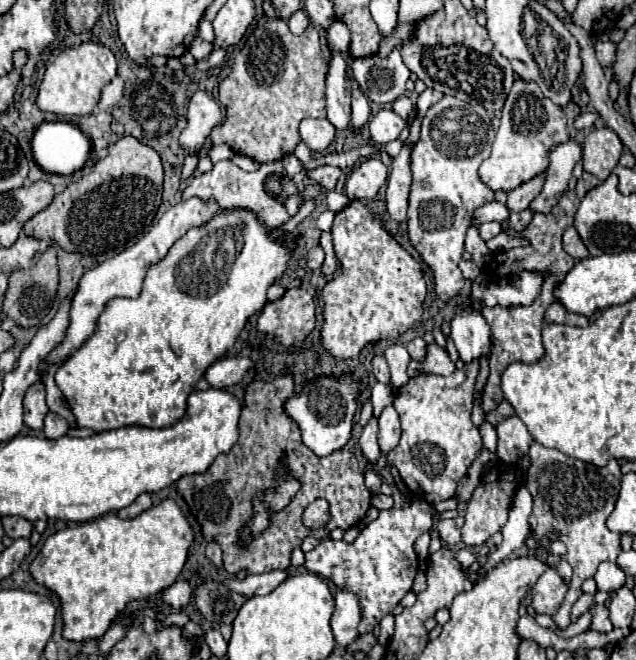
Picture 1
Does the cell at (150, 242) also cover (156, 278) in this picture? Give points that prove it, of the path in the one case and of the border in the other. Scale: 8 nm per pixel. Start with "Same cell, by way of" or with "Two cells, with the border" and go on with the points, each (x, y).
Two cells, with the border (122, 297), (136, 299), (141, 294), (143, 281), (148, 270), (154, 264), (160, 262), (168, 254), (170, 248), (186, 232), (189, 232)

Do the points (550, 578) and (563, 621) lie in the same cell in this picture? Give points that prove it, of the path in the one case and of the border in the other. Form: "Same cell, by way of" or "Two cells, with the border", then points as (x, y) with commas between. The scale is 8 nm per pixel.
Two cells, with the border (552, 617), (558, 611), (558, 608), (562, 605), (562, 602), (564, 602), (564, 600), (568, 597)

